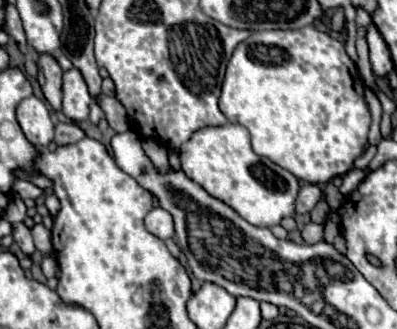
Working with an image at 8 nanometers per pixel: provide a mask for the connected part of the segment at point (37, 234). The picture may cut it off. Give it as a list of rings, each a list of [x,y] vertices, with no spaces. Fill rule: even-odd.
[[[34,225],[32,229],[32,237],[34,237],[34,245],[36,249],[46,257],[52,253],[52,243],[50,243],[50,231],[44,225]]]

